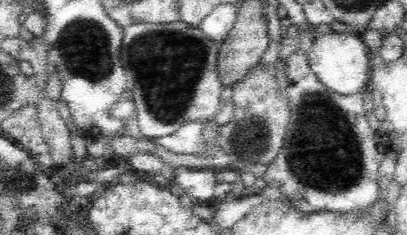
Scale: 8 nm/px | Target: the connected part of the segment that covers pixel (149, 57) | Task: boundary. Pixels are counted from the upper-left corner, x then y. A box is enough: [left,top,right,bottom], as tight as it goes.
[120,20,222,139]

